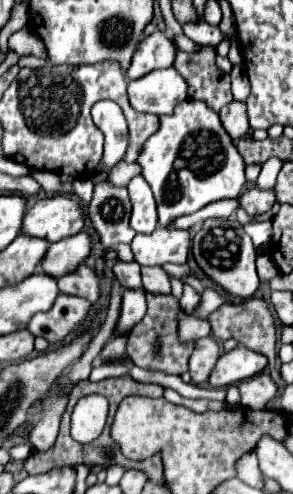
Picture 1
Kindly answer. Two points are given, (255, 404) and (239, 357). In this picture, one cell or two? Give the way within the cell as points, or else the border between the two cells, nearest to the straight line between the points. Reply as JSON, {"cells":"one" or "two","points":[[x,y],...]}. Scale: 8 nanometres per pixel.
{"cells":"two","points":[[237,385],[240,382],[244,382],[244,380],[254,378],[254,376],[258,376],[258,374],[261,374],[262,372],[268,370]]}

